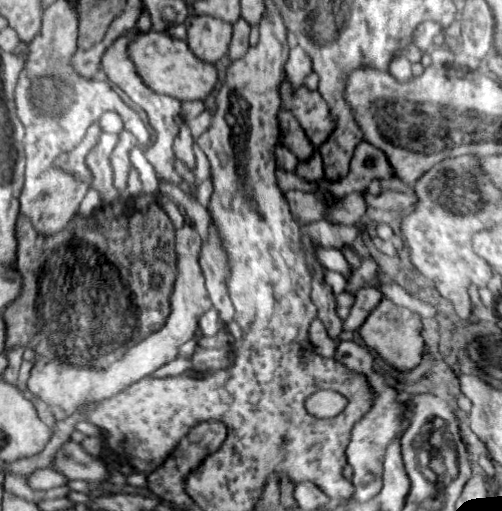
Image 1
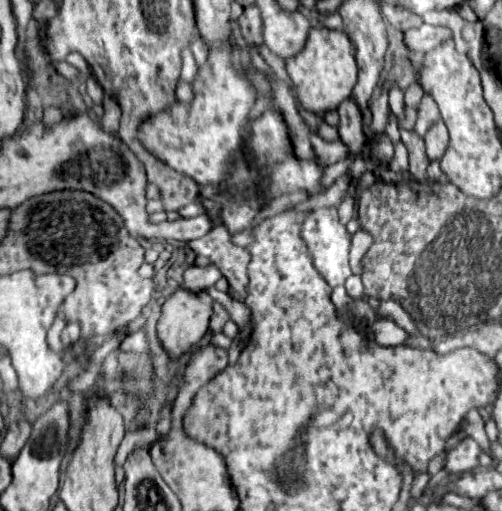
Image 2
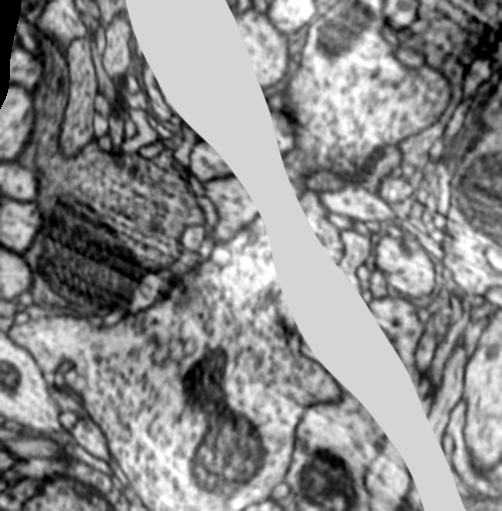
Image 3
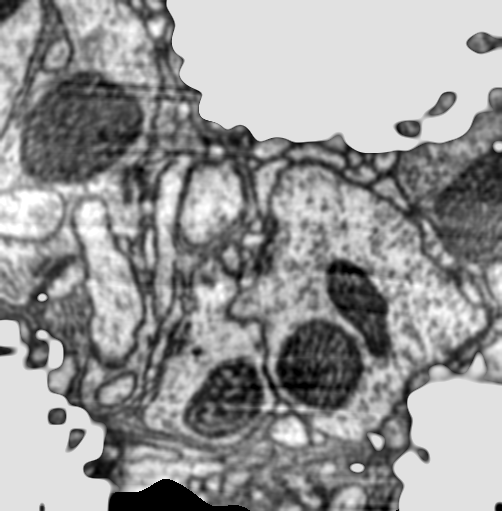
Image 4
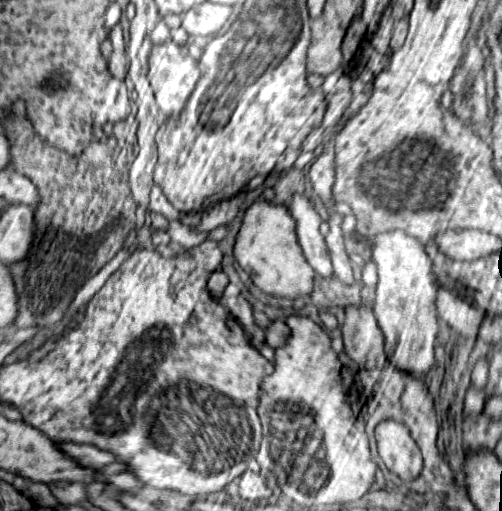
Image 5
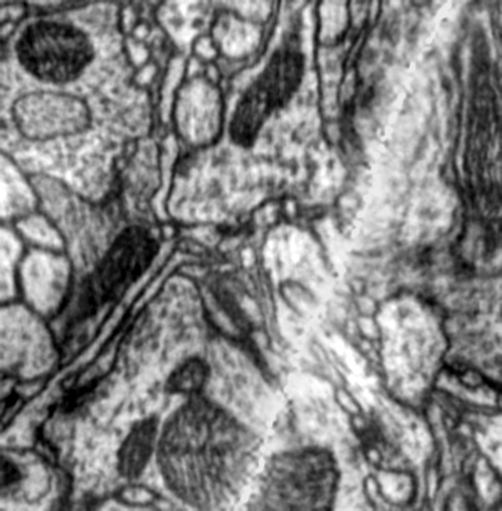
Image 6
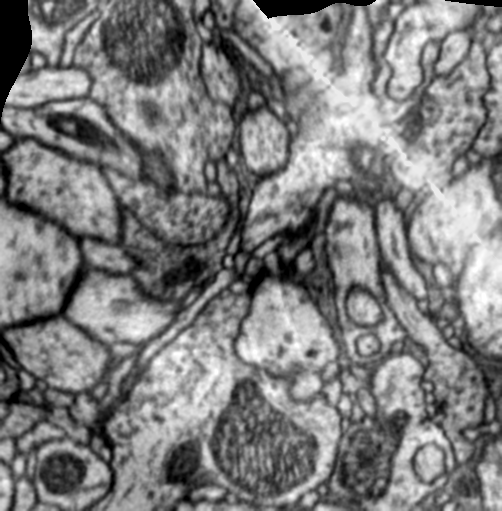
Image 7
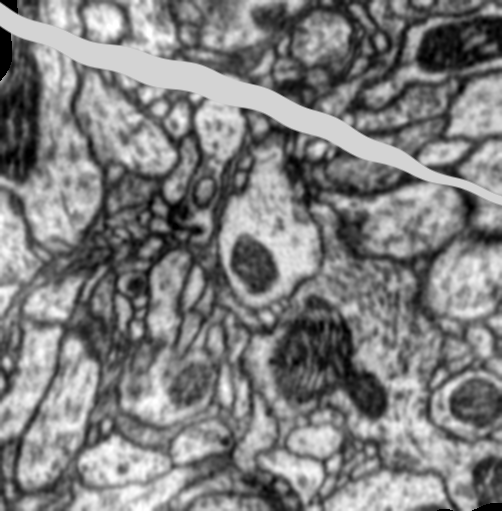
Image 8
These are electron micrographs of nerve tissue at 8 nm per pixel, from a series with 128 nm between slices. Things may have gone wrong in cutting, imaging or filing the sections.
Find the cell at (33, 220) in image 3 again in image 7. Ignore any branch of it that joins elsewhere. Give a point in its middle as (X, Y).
(105, 302)

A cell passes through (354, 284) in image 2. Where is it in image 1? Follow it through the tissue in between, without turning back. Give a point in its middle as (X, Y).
(208, 323)

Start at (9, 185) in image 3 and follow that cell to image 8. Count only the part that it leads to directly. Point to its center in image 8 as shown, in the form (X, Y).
(440, 154)

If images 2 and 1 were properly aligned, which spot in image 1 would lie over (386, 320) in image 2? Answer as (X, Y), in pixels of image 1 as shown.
(172, 343)

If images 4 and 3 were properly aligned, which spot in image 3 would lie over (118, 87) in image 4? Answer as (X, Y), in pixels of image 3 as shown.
(485, 156)

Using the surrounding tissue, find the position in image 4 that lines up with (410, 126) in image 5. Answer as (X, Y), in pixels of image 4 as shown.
(96, 76)

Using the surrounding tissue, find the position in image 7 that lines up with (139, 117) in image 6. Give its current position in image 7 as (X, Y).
(213, 145)

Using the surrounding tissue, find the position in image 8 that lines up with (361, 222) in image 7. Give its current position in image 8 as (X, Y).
(206, 136)

